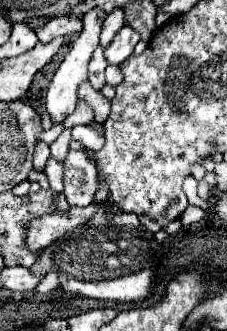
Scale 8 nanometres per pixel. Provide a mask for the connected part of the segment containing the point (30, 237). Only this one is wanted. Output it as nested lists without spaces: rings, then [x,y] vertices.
[[[90,204],[86,208],[70,208],[66,212],[54,210],[50,214],[44,214],[40,218],[30,220],[26,226],[26,248],[30,252],[38,252],[46,244],[52,244],[58,240],[58,236],[64,236],[66,230],[76,228],[78,224],[84,224],[90,220],[90,216],[96,212],[96,206]]]

